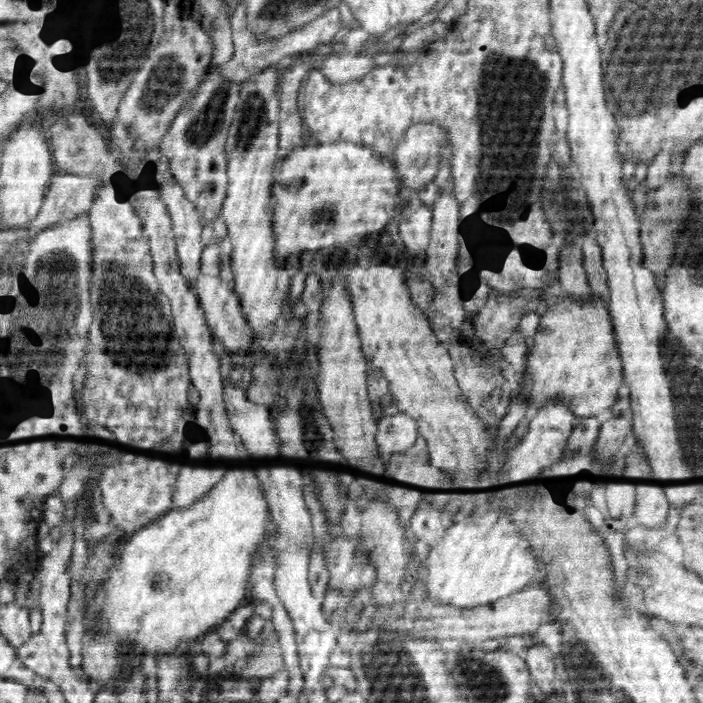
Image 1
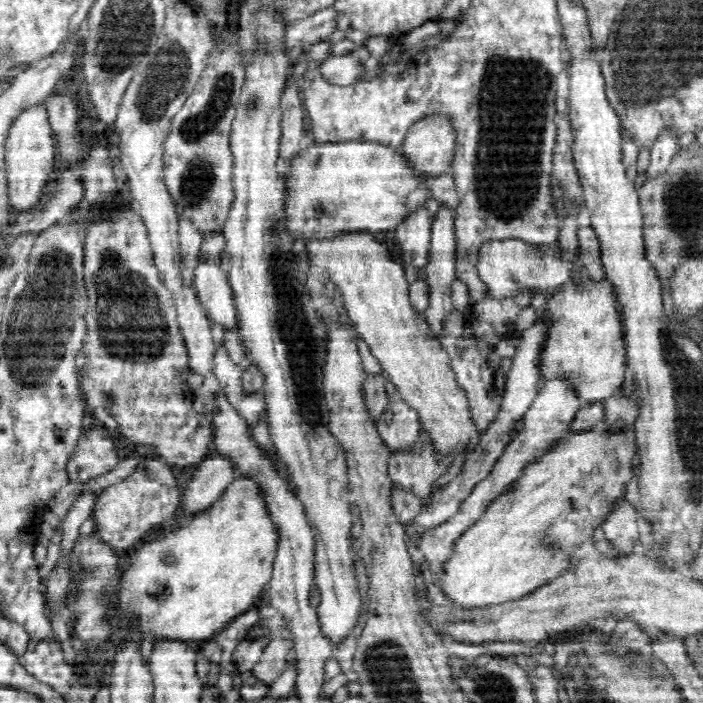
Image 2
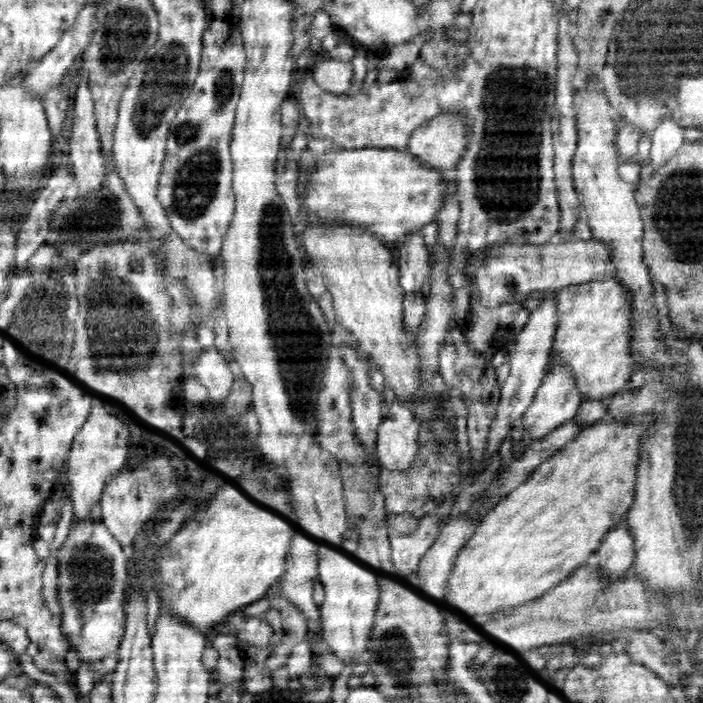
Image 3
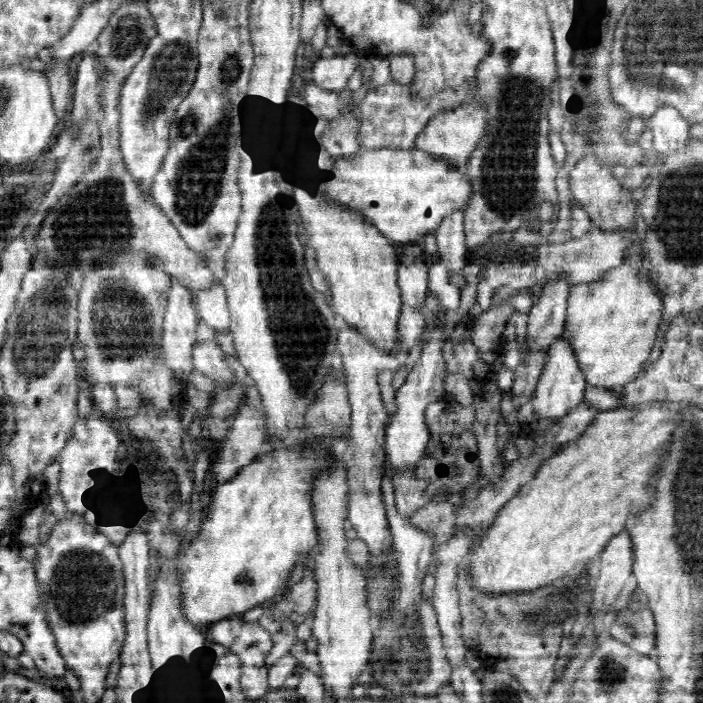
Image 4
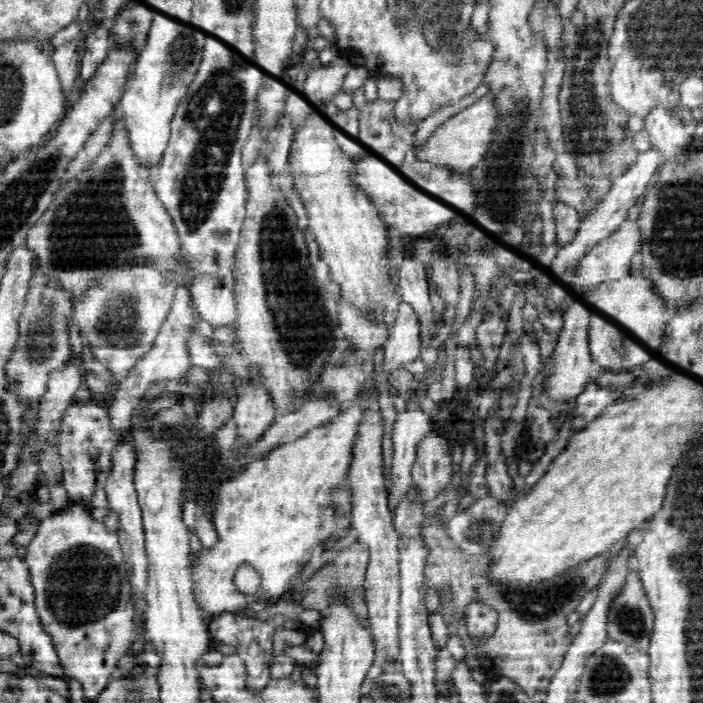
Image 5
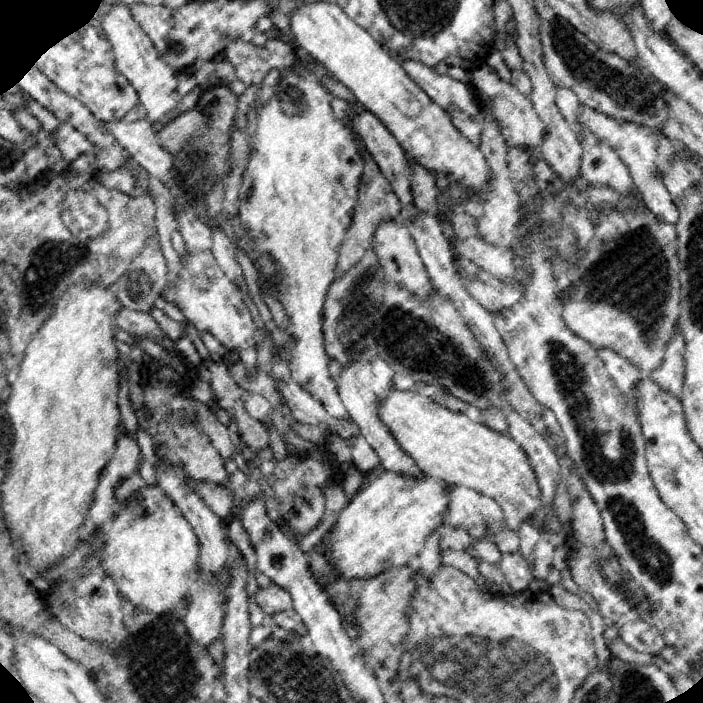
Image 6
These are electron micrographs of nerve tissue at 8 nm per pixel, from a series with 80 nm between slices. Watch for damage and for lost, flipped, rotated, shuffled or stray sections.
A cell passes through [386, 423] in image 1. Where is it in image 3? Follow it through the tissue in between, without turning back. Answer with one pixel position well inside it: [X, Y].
[395, 440]

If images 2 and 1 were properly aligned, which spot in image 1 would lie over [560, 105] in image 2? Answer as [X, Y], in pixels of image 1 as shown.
[560, 108]

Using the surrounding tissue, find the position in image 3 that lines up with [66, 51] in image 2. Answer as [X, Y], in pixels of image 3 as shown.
[63, 55]

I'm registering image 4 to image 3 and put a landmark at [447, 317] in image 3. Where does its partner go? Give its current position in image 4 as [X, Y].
[450, 313]

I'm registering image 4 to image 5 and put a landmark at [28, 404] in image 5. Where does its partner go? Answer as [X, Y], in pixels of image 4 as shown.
[27, 406]

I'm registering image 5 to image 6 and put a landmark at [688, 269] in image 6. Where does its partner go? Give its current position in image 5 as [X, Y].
[38, 206]

